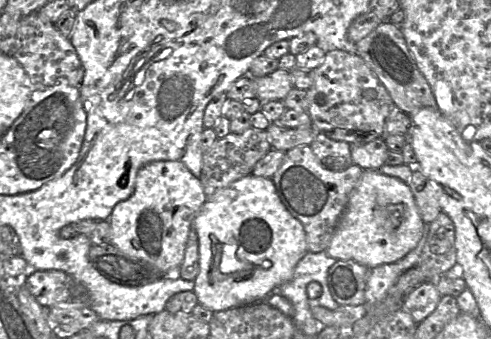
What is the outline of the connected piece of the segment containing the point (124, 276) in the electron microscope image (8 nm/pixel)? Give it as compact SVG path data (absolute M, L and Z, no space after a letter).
M109 243L107 245L92 244L89 251L89 258L95 268L102 275L110 279L112 282L122 283L122 285L130 287L144 285L160 277L170 276L162 274L149 264L125 254L117 247L115 247L112 243Z

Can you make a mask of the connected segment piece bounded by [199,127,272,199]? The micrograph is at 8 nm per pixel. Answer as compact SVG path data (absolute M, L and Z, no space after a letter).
M253 127L240 133L230 132L222 138L217 138L213 145L202 154L202 170L199 179L207 199L217 190L250 175L256 163L271 149L267 131Z

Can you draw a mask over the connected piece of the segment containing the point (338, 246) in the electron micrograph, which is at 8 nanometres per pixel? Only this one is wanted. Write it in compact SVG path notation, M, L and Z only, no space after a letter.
M364 170L326 249L336 260L351 260L374 268L396 263L415 248L424 222L409 185L377 170Z

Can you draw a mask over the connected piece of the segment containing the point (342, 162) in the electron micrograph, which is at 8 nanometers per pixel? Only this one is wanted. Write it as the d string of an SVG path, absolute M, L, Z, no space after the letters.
M318 133L310 147L320 163L332 171L342 171L351 166L351 145Z

